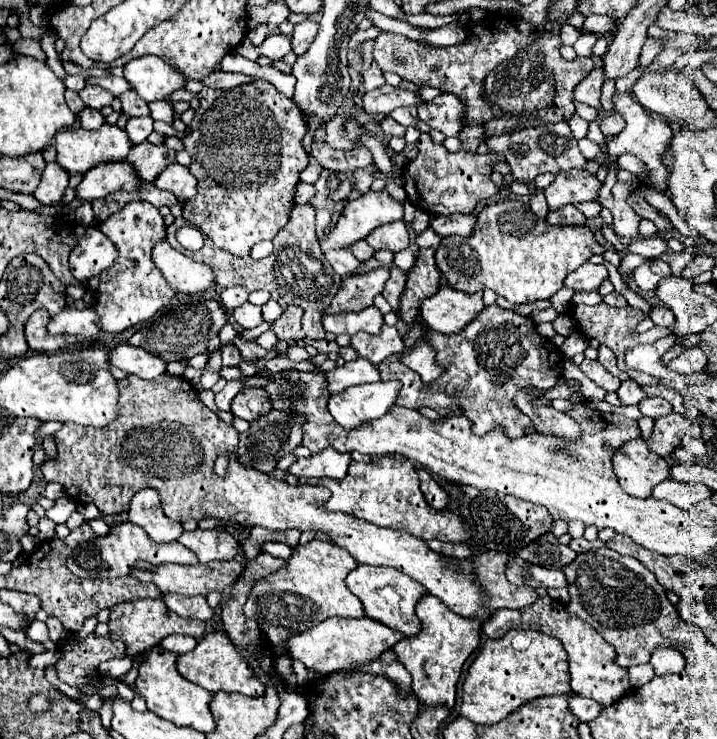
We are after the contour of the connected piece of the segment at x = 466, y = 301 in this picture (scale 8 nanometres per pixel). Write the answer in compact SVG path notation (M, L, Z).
M439 288L431 298L425 298L421 304L421 320L437 332L457 334L471 320L475 320L483 304L483 292L475 292L471 296L455 292L453 288Z

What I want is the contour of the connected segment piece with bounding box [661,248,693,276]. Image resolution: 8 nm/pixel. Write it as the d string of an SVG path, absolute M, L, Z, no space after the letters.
M689 248L685 252L679 252L679 254L663 254L661 256L661 260L667 260L667 264L671 266L671 272L675 276L681 276L683 274L683 270L689 264L691 258L693 258L693 250L689 250Z

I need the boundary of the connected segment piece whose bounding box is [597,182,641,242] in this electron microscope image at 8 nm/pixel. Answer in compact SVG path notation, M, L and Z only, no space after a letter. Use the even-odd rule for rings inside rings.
M617 182L611 192L613 192L611 198L607 198L607 200L599 198L597 202L603 208L611 210L615 234L625 238L625 242L633 242L639 238L639 222L641 222L641 216L627 202L629 194L633 192L633 186L625 184L625 182Z

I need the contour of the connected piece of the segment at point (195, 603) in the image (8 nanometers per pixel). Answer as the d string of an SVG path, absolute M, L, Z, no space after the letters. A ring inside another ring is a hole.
M167 594L163 596L163 602L167 604L169 610L183 618L197 618L197 620L209 620L213 616L211 606L207 604L205 596L179 596L179 594Z

